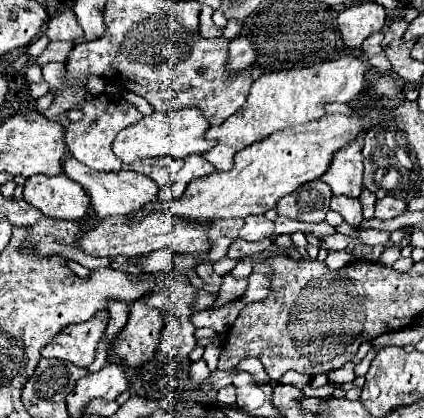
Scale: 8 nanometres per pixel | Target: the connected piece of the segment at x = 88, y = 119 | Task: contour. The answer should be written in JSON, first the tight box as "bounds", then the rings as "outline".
{"bounds":[66,94,142,172],"outline":[[[98,94],[90,96],[86,104],[82,106],[84,118],[80,122],[72,122],[66,128],[66,146],[70,154],[86,164],[92,170],[102,170],[102,172],[118,172],[122,168],[122,160],[112,152],[112,142],[120,130],[126,126],[142,120],[142,114],[134,104],[124,100],[118,94]]]}

